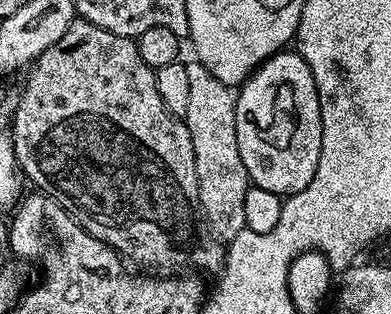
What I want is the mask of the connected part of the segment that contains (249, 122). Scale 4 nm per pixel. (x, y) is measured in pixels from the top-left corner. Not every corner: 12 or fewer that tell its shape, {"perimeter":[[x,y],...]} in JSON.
{"perimeter":[[275,52],[239,85],[248,179],[287,198],[322,154],[314,74]]}

